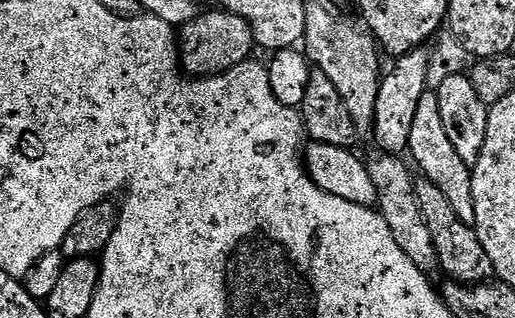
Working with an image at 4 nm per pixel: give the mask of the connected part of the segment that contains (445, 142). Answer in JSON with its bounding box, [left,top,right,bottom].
[408,90,475,226]

